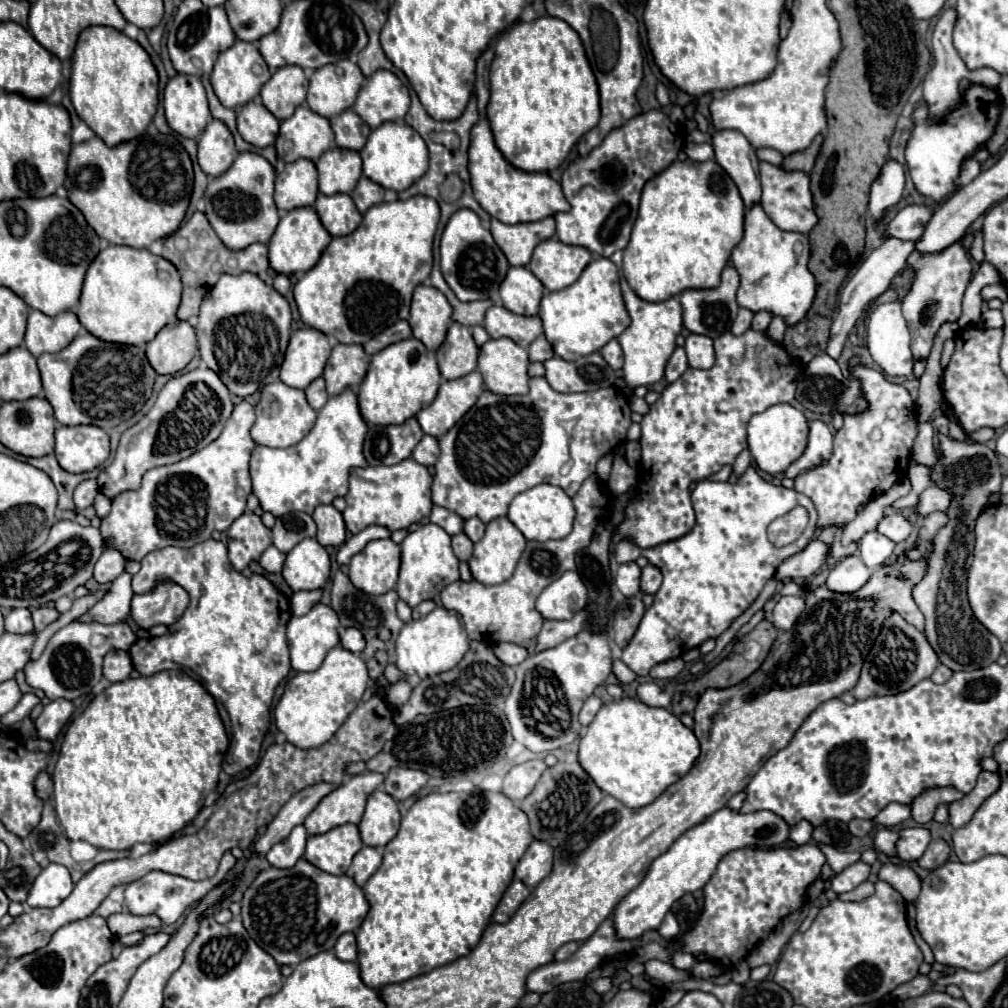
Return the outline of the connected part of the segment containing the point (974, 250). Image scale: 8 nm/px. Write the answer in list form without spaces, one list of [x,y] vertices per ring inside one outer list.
[[[975,233],[975,241],[973,241],[973,245],[971,245],[969,253],[971,253],[971,257],[973,257],[975,261],[979,261],[979,263],[983,263],[983,261],[985,261],[985,253],[983,253],[983,241],[981,241],[981,233]]]

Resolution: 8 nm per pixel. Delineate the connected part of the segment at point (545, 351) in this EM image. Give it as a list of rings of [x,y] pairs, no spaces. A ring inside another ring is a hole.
[[[539,335],[531,345],[529,345],[529,361],[547,361],[549,357],[553,357],[553,349],[551,345],[547,343],[545,335]]]

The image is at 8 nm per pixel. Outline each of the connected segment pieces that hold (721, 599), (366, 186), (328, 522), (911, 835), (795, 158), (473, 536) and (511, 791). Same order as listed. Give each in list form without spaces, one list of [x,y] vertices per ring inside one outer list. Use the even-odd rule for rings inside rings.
[[[753,467],[735,485],[701,481],[691,499],[697,523],[687,535],[651,549],[639,549],[631,541],[613,545],[617,563],[635,561],[643,555],[663,573],[663,585],[655,593],[653,605],[645,611],[633,641],[623,649],[623,663],[637,675],[649,675],[653,665],[681,657],[703,641],[719,637],[757,599],[763,585],[773,577],[775,567],[789,555],[799,553],[817,529],[817,511],[809,497],[763,481]],[[797,505],[807,509],[809,527],[795,543],[775,547],[767,539],[769,523]]]
[[[361,177],[359,183],[357,183],[357,187],[351,193],[351,199],[355,201],[359,213],[363,215],[369,207],[381,203],[383,195],[385,195],[385,189],[381,185],[377,185],[375,181],[369,181],[367,177]]]
[[[317,505],[315,513],[313,513],[313,521],[317,523],[317,541],[327,547],[339,547],[345,543],[347,531],[345,531],[345,523],[341,513],[333,507],[333,505]]]
[[[911,827],[911,829],[903,829],[899,833],[899,841],[897,841],[897,853],[905,863],[917,861],[927,845],[931,841],[931,835],[925,827]]]
[[[817,135],[813,139],[813,143],[805,149],[805,151],[797,151],[797,153],[791,153],[783,159],[783,169],[785,171],[811,171],[813,165],[815,165],[815,159],[817,159],[817,153],[821,149],[821,143],[823,143],[823,135]]]
[[[473,517],[473,519],[465,521],[465,527],[463,527],[463,531],[467,533],[467,537],[469,537],[473,543],[477,543],[477,541],[483,537],[483,533],[485,533],[485,523],[483,523],[481,519]]]
[[[541,759],[535,761],[527,761],[521,765],[515,765],[503,781],[503,793],[511,799],[511,801],[523,801],[535,787],[535,783],[539,781],[541,773],[545,771],[545,763]]]

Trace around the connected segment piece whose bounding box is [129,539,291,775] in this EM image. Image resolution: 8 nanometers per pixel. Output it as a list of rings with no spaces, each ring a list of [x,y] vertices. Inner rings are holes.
[[[209,539],[201,545],[195,545],[193,549],[177,549],[167,547],[149,553],[141,561],[141,571],[133,577],[133,593],[151,593],[155,591],[157,583],[161,581],[173,581],[181,585],[189,593],[189,605],[185,613],[169,625],[169,631],[161,637],[147,637],[137,639],[131,649],[131,661],[133,667],[141,675],[153,675],[161,669],[167,669],[167,663],[173,661],[177,665],[183,665],[191,669],[201,681],[207,683],[211,689],[211,695],[223,703],[223,707],[229,713],[229,719],[233,721],[229,731],[229,749],[225,753],[223,771],[227,775],[239,775],[249,767],[255,767],[261,755],[261,743],[265,739],[265,733],[271,723],[271,703],[275,687],[289,675],[289,651],[287,651],[287,639],[285,629],[291,619],[291,605],[289,599],[263,575],[253,573],[251,577],[245,577],[243,573],[235,571],[227,557],[227,547],[221,541]]]

